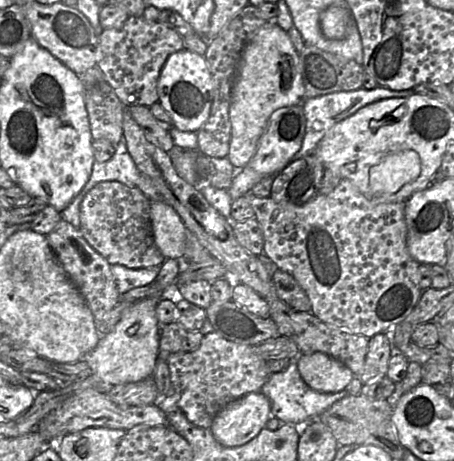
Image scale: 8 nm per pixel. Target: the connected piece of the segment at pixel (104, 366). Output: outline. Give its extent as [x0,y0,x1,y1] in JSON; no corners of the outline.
[82,297,160,386]

